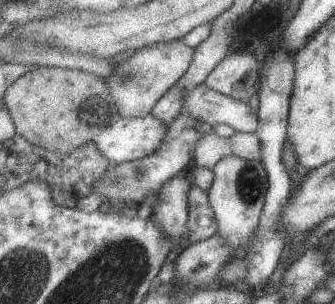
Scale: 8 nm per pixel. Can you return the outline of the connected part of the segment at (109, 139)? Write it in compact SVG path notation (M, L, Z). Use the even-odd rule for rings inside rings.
M150 113L144 118L122 117L116 124L101 130L93 141L113 163L129 163L155 153L164 144L168 131L168 124Z

